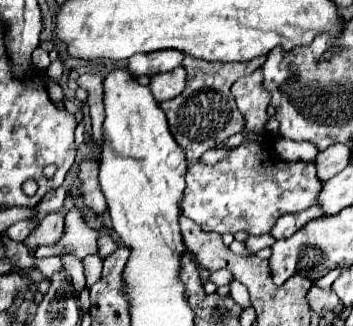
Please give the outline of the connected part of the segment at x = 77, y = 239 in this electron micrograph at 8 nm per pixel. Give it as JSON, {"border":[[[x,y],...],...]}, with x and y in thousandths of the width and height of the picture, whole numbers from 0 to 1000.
{"border":[[[198,638],[187,650],[187,693],[181,693],[181,730],[159,755],[113,755],[96,785],[102,791],[130,791],[130,785],[170,785],[181,773],[210,773],[221,791],[238,791],[249,779],[272,773],[272,730],[278,712],[249,699],[232,644],[227,638]]]}

